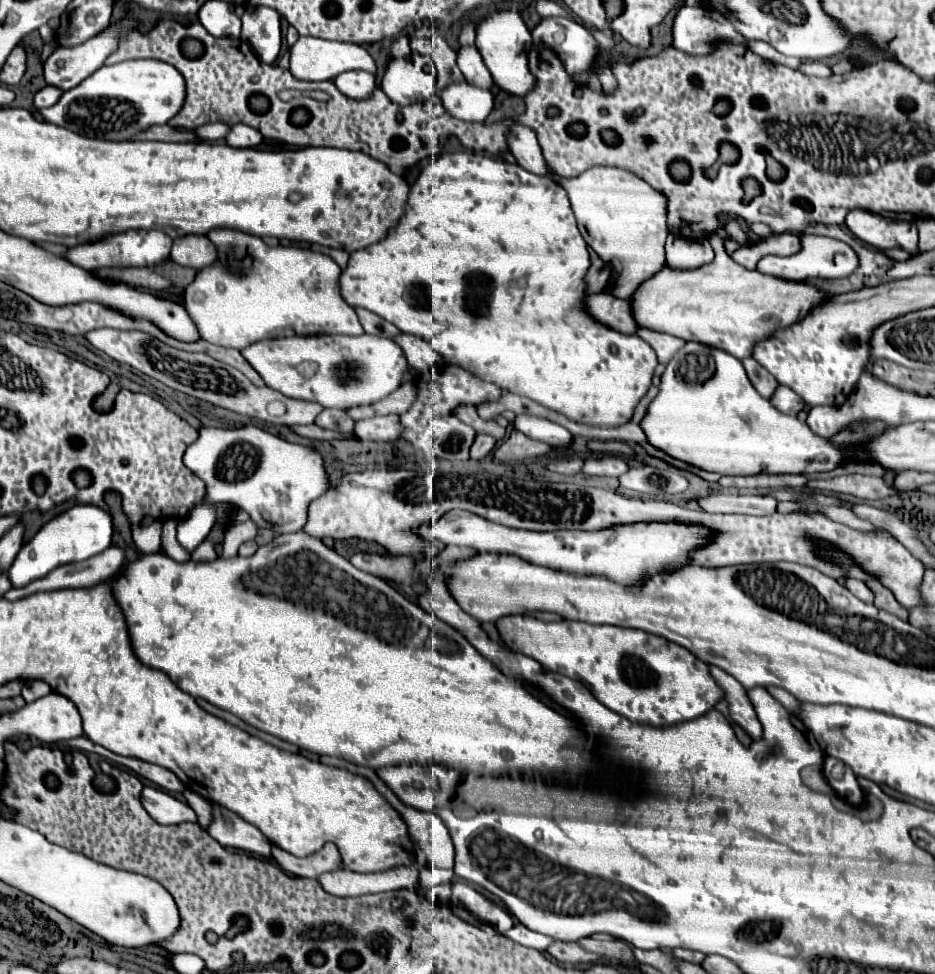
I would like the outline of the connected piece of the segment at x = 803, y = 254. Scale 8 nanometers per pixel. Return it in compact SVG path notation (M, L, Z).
M800 242L800 252L780 258L780 256L766 256L760 260L758 270L782 280L792 280L792 282L808 282L812 278L844 278L852 274L858 266L856 252L844 244L844 242Z

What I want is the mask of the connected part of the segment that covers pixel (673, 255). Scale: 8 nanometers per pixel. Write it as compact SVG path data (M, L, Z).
M668 236L668 248L666 248L666 260L668 266L672 268L696 268L700 264L708 264L712 262L712 246L710 242L704 240L690 240L690 238L682 238L682 236Z

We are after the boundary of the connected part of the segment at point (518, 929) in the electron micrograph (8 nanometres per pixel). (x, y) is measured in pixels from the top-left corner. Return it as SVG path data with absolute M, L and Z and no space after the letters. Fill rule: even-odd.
M520 923L514 924L504 935L516 943L528 948L537 949L541 952L547 950L550 943L555 941L549 936L528 930L528 928Z

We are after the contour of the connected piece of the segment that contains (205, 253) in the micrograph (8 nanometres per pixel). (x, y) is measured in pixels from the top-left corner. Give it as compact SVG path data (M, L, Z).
M182 236L174 240L170 256L180 266L204 268L218 258L218 250L206 236Z

